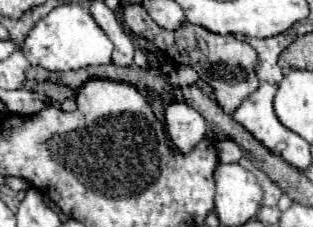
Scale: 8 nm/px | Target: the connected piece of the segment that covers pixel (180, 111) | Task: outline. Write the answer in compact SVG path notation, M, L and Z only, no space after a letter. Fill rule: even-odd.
M179 100L167 102L165 124L167 124L167 134L179 152L193 150L193 146L207 136L207 126L203 116L199 116L195 108Z

